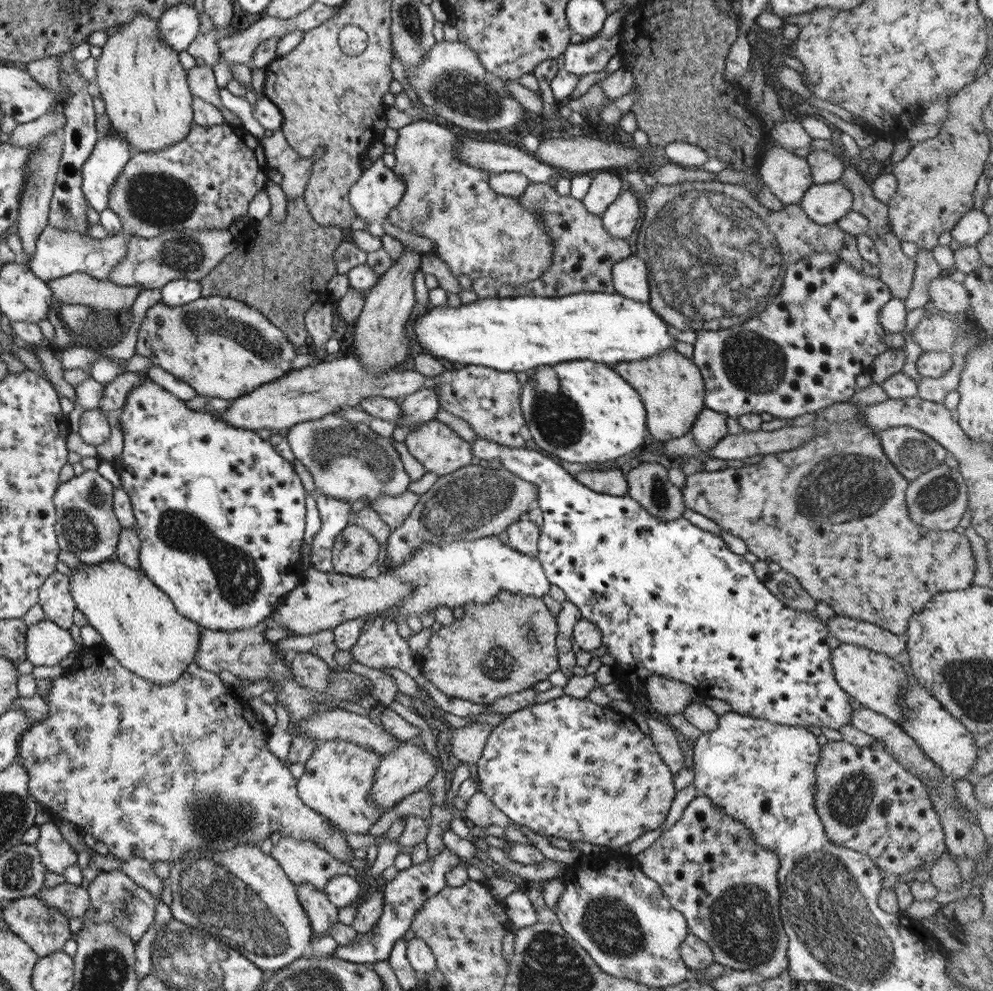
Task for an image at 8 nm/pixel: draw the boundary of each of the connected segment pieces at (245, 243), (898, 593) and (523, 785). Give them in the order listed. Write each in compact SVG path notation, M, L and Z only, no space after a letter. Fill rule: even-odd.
M303 196L287 198L286 216L281 221L262 220L259 224L250 222L252 228L246 228L246 236L240 236L240 244L225 259L205 276L199 283L201 284L201 296L221 296L238 298L244 302L244 292L226 292L226 278L230 278L231 273L237 276L236 284L245 287L246 302L248 306L258 309L276 328L279 328L287 339L295 346L296 350L303 350L309 332L305 325L305 314L307 310L316 303L331 301L331 294L327 290L328 281L337 273L335 263L335 250L345 239L349 239L349 233L339 227L319 225L307 207Z
M850 402L835 403L816 412L816 416L816 420L809 427L816 428L819 435L813 436L811 440L798 449L768 455L758 464L751 466L728 467L716 471L700 470L687 476L686 482L681 488L685 506L690 510L694 509L694 512L707 516L716 522L721 529L744 540L748 550L758 556L760 560L764 560L766 563L774 561L779 564L782 569L797 578L797 581L808 591L810 596L813 596L818 602L827 602L838 615L872 623L894 634L904 635L907 632L910 617L922 610L935 594L964 590L973 584L977 564L971 542L965 537L965 534L958 534L955 531L942 531L940 533L930 531L909 518L905 501L909 480L906 480L884 455L878 434L874 433L868 425L862 423L862 405Z
M562 695L556 699L544 703L530 705L510 713L502 719L500 724L493 727L487 738L484 750L477 762L477 778L479 792L486 795L512 822L528 826L534 832L542 836L554 836L565 838L568 841L583 840L598 846L607 846L610 849L618 849L630 844L650 830L654 830L664 822L672 800L677 792L674 789L674 774L669 766L662 760L659 752L653 745L653 740L635 716L625 715L610 706L601 706L590 699L572 698Z

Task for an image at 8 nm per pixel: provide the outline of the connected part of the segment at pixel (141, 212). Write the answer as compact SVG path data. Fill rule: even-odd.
M193 122L190 127L190 132L187 132L187 135L176 144L170 145L162 150L150 152L138 151L132 153L128 162L124 165L122 172L118 175L116 184L114 184L114 186L112 186L112 190L110 190L108 208L118 215L118 218L121 220L123 234L128 234L129 236L154 238L168 231L181 231L184 229L228 230L229 226L233 222L236 222L236 220L240 220L240 218L246 216L248 205L254 198L254 195L265 190L265 186L269 178L269 171L270 168L268 167L267 160L265 159L265 150L261 145L261 141L251 135L246 129L244 129L243 126L231 125L228 122L224 122L222 124L217 124L216 126L205 127Z

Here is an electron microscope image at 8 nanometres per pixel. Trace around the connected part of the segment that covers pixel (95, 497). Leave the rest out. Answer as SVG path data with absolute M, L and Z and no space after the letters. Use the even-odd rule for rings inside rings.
M88 470L68 482L60 483L56 489L53 501L57 512L55 532L59 547L72 552L84 564L98 564L110 561L110 556L117 552L117 542L122 530L120 522L113 509L113 484L106 480L97 470Z

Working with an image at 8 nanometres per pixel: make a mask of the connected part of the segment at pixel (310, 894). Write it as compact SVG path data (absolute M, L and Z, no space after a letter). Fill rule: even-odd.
M300 884L296 887L296 894L302 910L310 919L312 940L326 934L328 928L338 921L338 908L331 904L324 892L318 892L310 884Z

